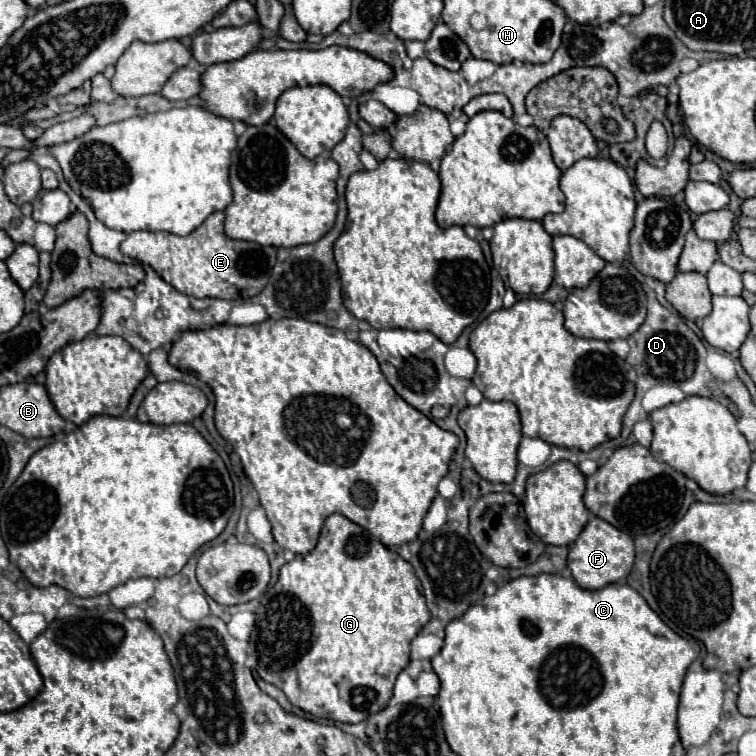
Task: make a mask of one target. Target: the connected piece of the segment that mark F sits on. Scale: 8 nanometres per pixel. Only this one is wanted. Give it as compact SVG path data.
M591 516L583 532L577 536L577 540L569 546L569 556L567 556L567 568L571 570L573 580L583 588L583 590L599 590L607 584L613 584L621 578L625 578L631 572L635 560L635 548L633 548L633 538L627 536L625 532L617 530L603 518Z

